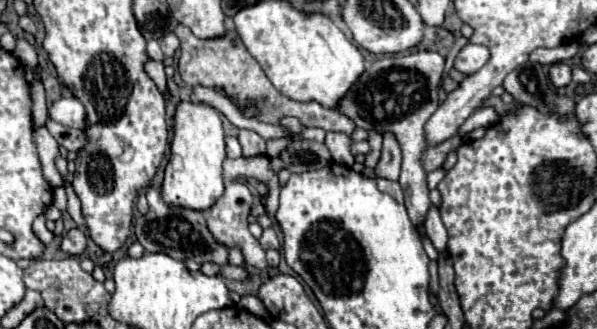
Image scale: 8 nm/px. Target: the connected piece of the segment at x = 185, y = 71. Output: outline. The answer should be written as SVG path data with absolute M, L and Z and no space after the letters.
M178 24L174 34L180 40L180 60L178 60L178 72L182 76L182 80L186 82L186 86L192 90L194 86L202 84L208 88L224 88L230 98L242 106L246 100L258 104L260 108L260 116L258 120L268 122L268 124L278 124L278 120L282 116L296 116L304 126L316 126L316 128L324 128L326 132L344 132L344 134L352 134L354 132L354 122L344 118L342 114L338 114L336 110L324 108L318 102L296 102L286 98L284 94L280 94L272 82L268 80L268 76L264 74L264 70L260 68L260 64L256 62L256 58L252 54L248 54L248 50L244 48L240 36L230 30L226 36L222 38L214 38L214 40L200 40L196 38L186 26Z

